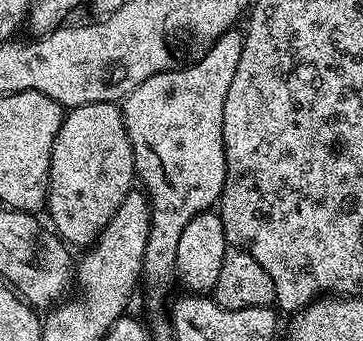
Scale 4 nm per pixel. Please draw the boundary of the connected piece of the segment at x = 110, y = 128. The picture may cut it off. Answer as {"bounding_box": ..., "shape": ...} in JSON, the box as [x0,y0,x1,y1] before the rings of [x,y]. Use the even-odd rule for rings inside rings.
{"bounding_box":[47,103,134,248],"shape":[[[92,103],[72,108],[62,118],[49,166],[47,212],[57,226],[56,234],[74,248],[88,248],[134,187],[133,150],[121,107]]]}

